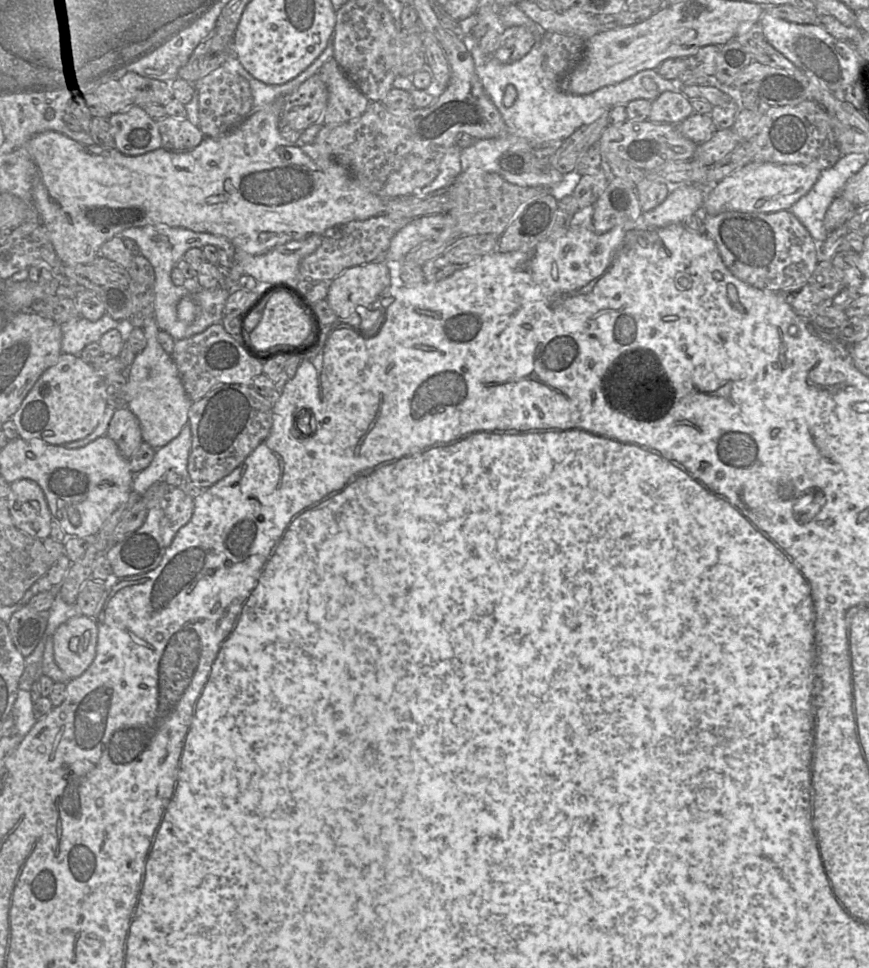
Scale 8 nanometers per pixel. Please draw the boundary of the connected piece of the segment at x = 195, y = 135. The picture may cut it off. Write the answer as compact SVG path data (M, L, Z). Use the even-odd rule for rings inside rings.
M166 115L158 121L162 147L173 151L186 151L197 147L206 137L198 126L187 118Z

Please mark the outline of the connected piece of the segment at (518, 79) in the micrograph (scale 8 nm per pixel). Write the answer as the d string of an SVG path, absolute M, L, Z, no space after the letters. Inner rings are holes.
M463 35L465 39L465 45L467 46L469 52L471 53L475 71L483 85L483 88L487 95L490 97L494 105L499 110L507 128L507 132L505 135L498 138L491 139L478 139L469 147L463 148L460 150L460 165L461 172L465 172L467 170L484 170L487 172L493 172L499 174L503 179L511 184L515 184L523 187L531 187L531 186L542 186L544 188L552 189L553 186L560 183L563 179L564 175L561 174L558 170L551 168L547 171L543 171L540 173L523 173L523 174L512 174L505 170L503 170L499 166L499 158L506 151L518 151L518 150L531 150L544 147L546 145L560 145L565 139L571 136L577 129L582 126L588 125L599 119L604 112L608 112L612 107L617 105L626 105L632 100L636 99L646 99L653 101L655 100L661 93L665 91L680 91L680 84L677 81L672 81L665 79L662 77L657 70L655 69L646 69L642 70L632 77L614 84L602 87L592 93L576 95L566 92L562 88L559 87L556 83L550 81L546 76L545 72L542 69L541 62L541 54L540 54L540 41L534 44L531 50L520 60L515 61L510 64L502 64L498 62L493 56L485 55L481 52L478 42L476 39L469 35ZM645 77L649 77L655 83L656 89L647 90L642 84L642 80ZM512 85L516 89L516 99L510 106L504 106L503 100L505 96L505 90L507 86Z

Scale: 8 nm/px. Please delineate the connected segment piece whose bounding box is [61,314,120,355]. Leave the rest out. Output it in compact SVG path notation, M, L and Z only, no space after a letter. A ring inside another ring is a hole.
M105 314L97 321L79 317L61 325L61 351L64 354L79 355L89 344L98 342L109 330L116 329L120 321Z

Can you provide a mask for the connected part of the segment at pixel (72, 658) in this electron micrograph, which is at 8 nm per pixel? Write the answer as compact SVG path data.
M79 615L64 622L53 634L53 656L69 678L82 675L93 662L98 641L96 620Z

